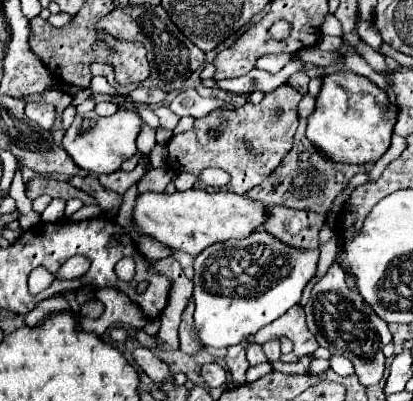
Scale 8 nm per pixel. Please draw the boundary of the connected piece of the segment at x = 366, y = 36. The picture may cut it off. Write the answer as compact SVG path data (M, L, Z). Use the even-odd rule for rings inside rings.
M361 19L359 25L357 25L357 33L359 33L359 37L361 37L369 47L373 47L375 51L379 51L379 47L383 45L383 39L379 37L379 33L377 33L377 29L373 27L371 21Z

